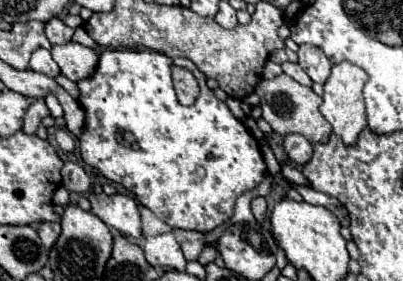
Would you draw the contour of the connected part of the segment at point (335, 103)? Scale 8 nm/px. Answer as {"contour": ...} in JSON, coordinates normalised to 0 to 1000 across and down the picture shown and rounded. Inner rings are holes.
{"contour":[[[844,221],[824,235],[824,263],[804,299],[804,363],[794,377],[799,413],[824,441],[829,477],[839,477],[859,520],[878,512],[888,477],[908,456],[908,391],[903,391],[903,342],[898,342],[898,313],[913,285],[913,263],[878,235],[873,221]]]}

